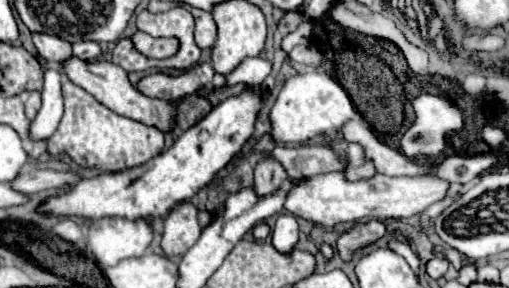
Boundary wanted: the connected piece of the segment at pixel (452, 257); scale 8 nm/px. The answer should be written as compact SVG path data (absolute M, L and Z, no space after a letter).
M435 246L435 251L441 252L445 255L445 257L449 260L449 262L457 269L460 270L462 265L462 255L457 250L454 250L450 247L441 247L441 246Z

